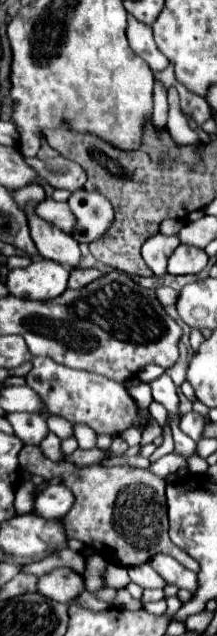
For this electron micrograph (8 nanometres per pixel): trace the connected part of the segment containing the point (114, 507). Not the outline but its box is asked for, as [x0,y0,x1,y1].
[18,445,200,571]

